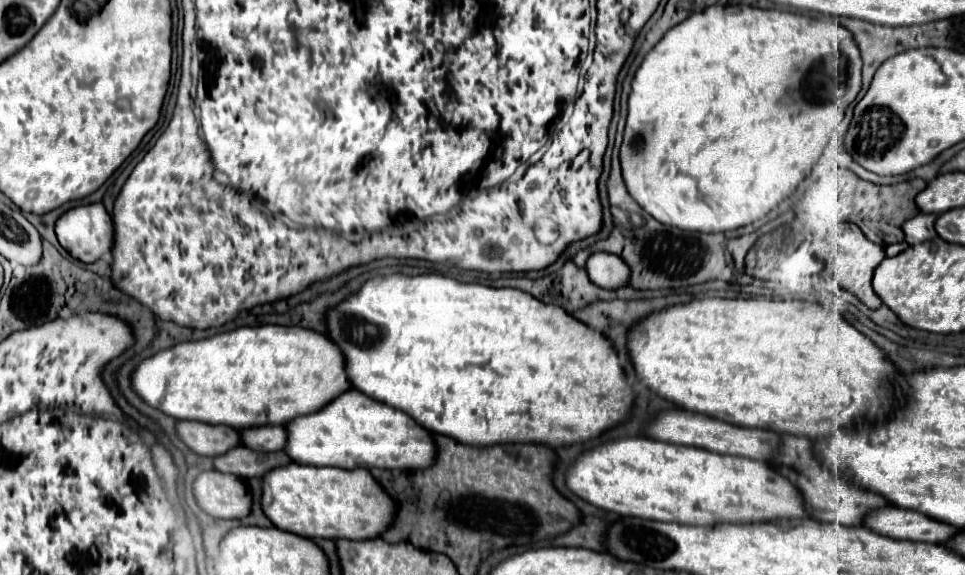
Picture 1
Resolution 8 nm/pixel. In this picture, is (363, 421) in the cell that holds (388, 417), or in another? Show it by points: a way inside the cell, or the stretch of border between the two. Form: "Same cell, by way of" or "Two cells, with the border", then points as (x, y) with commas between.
Same cell, by way of (376, 417)

